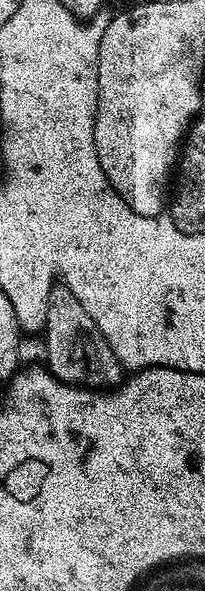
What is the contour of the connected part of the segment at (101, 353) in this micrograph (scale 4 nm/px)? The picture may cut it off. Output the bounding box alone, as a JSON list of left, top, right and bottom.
[42,284,126,392]

